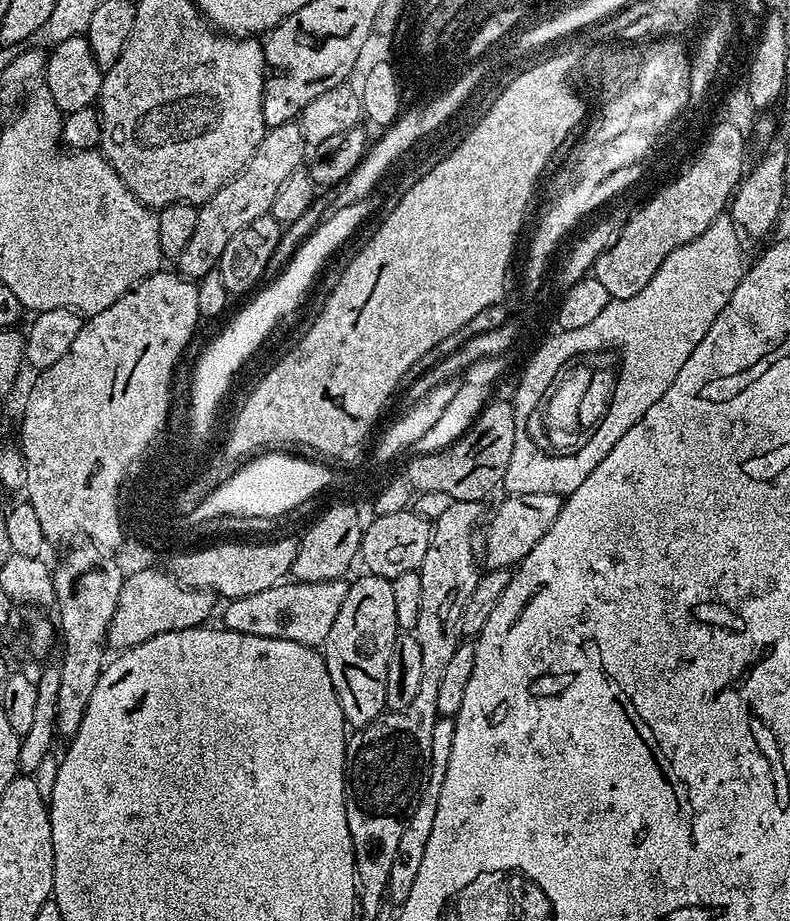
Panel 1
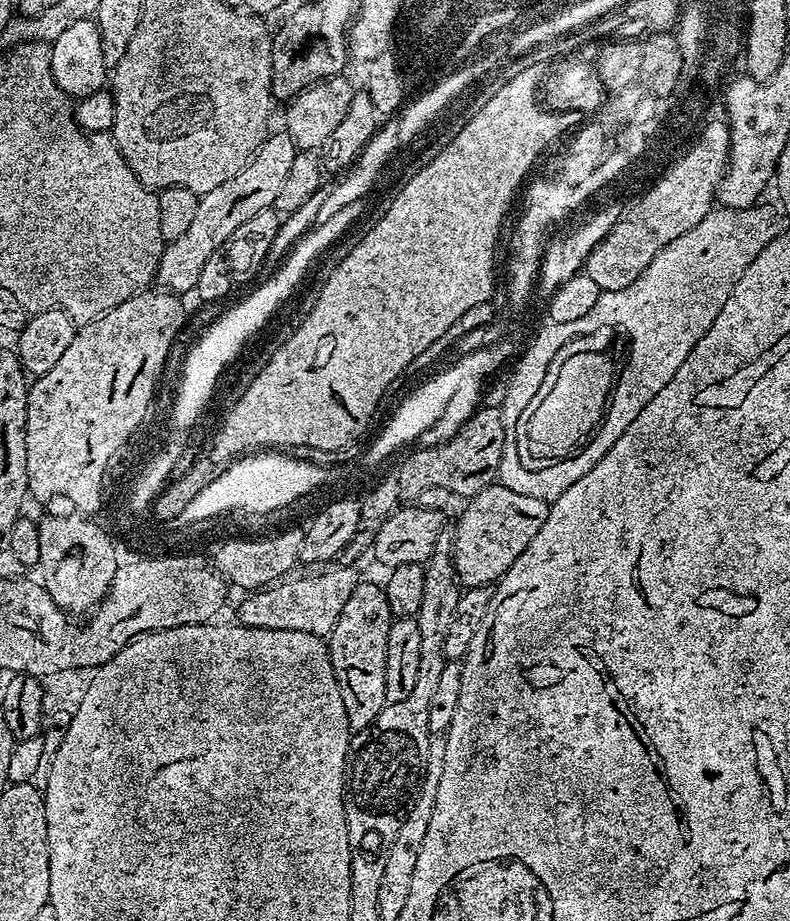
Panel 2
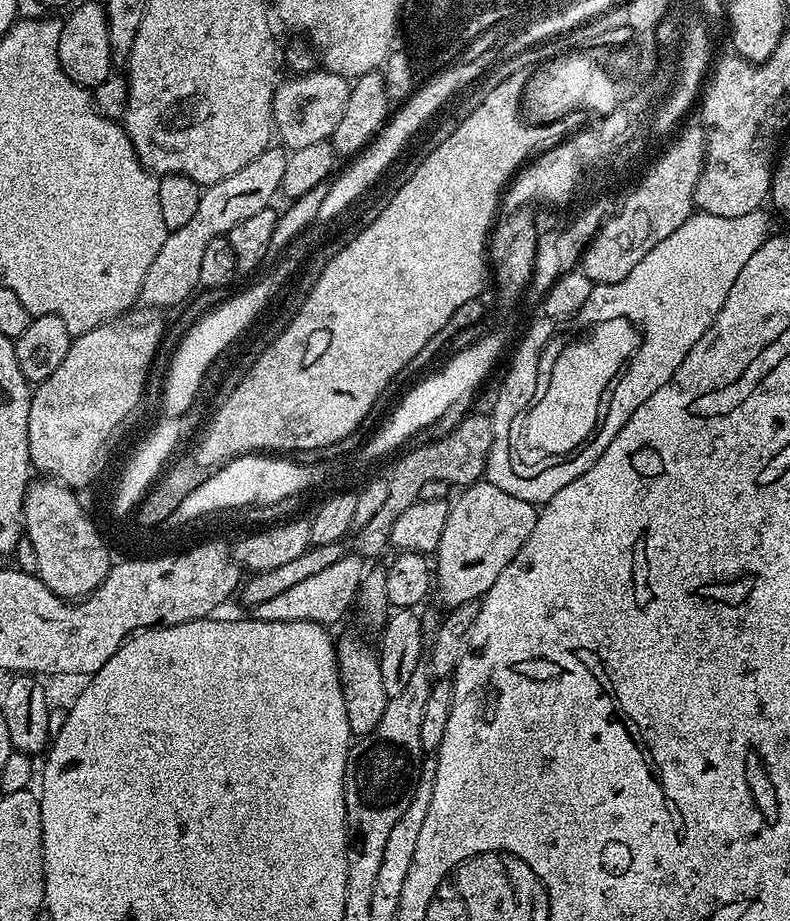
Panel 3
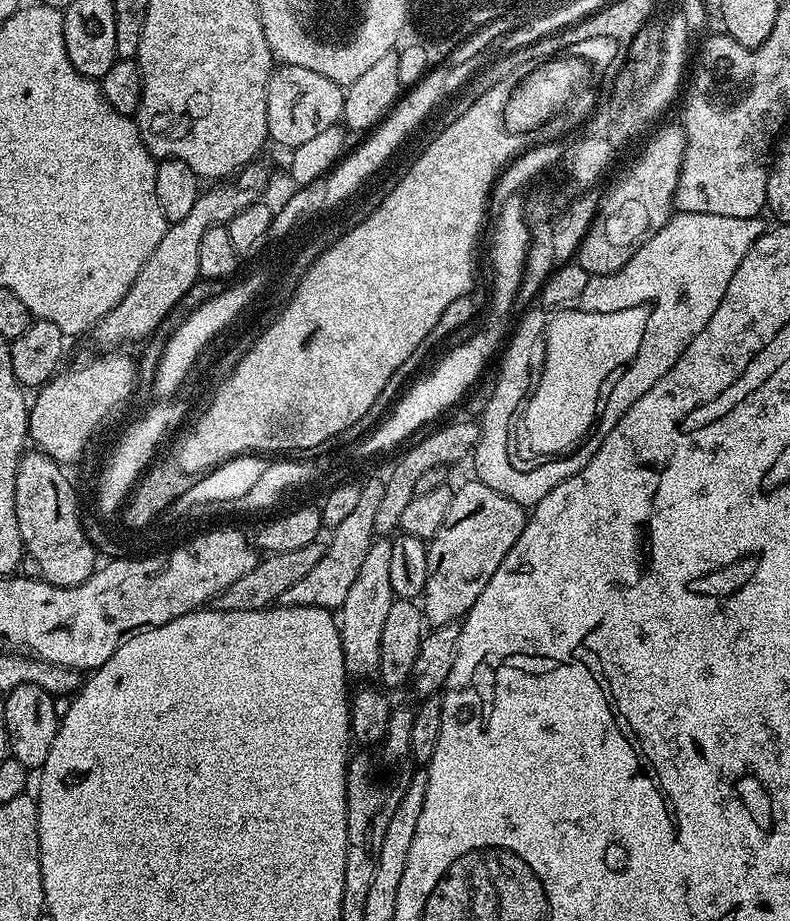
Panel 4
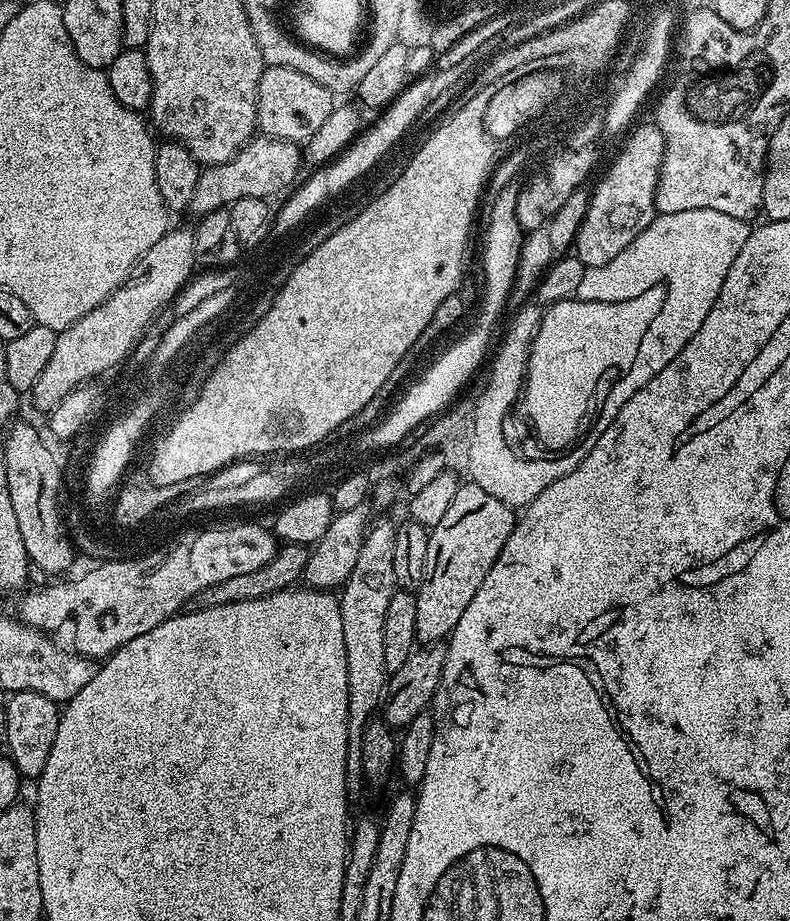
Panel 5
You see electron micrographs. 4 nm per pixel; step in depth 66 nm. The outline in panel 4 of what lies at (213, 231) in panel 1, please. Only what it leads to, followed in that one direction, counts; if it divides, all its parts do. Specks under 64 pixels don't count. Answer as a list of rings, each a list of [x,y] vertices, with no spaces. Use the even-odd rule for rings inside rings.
[[[253,162],[247,168],[241,168],[238,175],[231,182],[212,186],[209,190],[201,191],[198,202],[194,202],[194,210],[182,218],[182,222],[169,224],[168,233],[158,242],[154,254],[146,258],[146,266],[138,270],[138,278],[130,286],[126,298],[110,314],[106,314],[96,323],[94,337],[104,350],[120,350],[131,340],[144,342],[160,322],[180,302],[196,282],[201,279],[198,266],[198,248],[202,236],[216,225],[227,225],[246,206],[257,203],[260,196],[268,188],[268,172],[260,165]]]

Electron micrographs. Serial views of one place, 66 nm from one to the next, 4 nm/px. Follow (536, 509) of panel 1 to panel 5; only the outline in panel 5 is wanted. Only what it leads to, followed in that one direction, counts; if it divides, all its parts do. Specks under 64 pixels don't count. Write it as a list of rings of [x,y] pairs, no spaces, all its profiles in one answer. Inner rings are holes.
[[[461,483],[458,494],[450,501],[442,522],[431,528],[426,546],[424,583],[415,593],[417,598],[416,639],[421,645],[431,645],[451,636],[458,618],[478,594],[478,586],[486,582],[490,566],[502,554],[506,538],[514,530],[518,516],[506,502],[498,502],[494,494],[486,494],[482,486]]]

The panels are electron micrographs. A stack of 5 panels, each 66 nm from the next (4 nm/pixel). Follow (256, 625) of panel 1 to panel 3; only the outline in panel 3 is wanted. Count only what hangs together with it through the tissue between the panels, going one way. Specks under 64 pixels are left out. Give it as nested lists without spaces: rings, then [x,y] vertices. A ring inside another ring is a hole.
[[[349,552],[328,566],[321,573],[298,582],[291,589],[283,591],[275,598],[259,603],[252,610],[253,617],[262,621],[316,621],[319,624],[330,626],[338,621],[353,607],[357,590],[364,579],[366,564],[363,557]]]

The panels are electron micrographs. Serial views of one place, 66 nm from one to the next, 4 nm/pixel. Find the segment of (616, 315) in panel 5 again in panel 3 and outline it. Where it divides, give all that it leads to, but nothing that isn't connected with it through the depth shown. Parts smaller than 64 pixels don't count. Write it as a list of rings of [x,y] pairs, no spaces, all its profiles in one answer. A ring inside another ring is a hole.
[[[609,322],[608,326],[593,325],[594,334],[590,334],[590,340],[579,344],[574,338],[568,340],[564,349],[559,349],[562,358],[560,366],[555,370],[555,379],[552,379],[552,388],[532,412],[532,424],[534,416],[540,418],[540,426],[562,426],[568,428],[568,440],[580,442],[582,436],[588,432],[588,428],[594,422],[594,412],[598,404],[598,394],[608,380],[608,376],[614,372],[614,368],[620,364],[620,360],[632,350],[634,346],[634,332],[626,328],[622,322]]]

